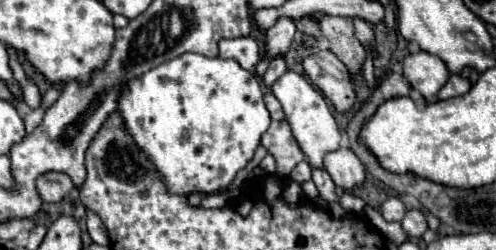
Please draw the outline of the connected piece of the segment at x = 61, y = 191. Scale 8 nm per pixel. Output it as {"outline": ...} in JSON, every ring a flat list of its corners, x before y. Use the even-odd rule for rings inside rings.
{"outline":[[46,172,46,174,38,176,36,188,44,202,54,204,54,202,60,202,74,188,74,184,72,184,70,176,62,174,62,172]]}

